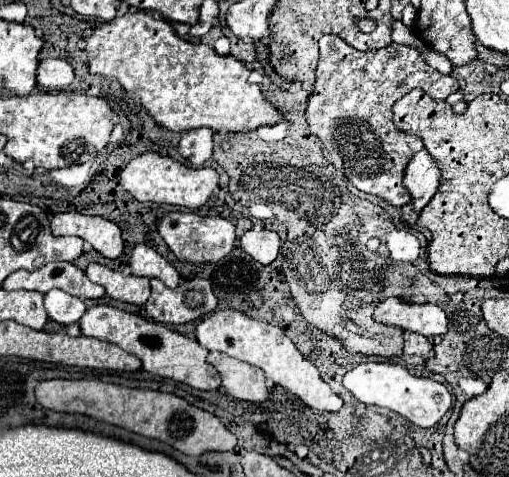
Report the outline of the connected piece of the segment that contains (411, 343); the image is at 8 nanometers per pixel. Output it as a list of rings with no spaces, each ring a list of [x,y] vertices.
[[[404,333],[404,355],[402,359],[412,365],[418,367],[422,363],[426,363],[430,357],[434,357],[434,347],[432,343],[418,333]]]

